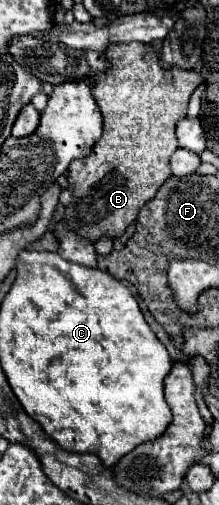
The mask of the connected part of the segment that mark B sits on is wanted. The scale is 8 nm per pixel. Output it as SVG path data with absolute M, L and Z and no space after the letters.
M129 42L109 44L105 50L109 62L107 72L99 72L91 82L91 92L103 114L103 136L91 148L89 158L75 160L69 166L69 186L73 188L73 204L65 210L65 220L71 230L97 242L101 236L117 238L137 218L141 206L149 202L161 184L171 176L169 158L177 150L175 126L187 114L187 104L195 88L201 84L201 74L195 70L183 70L177 66L163 68L159 50L153 44Z

